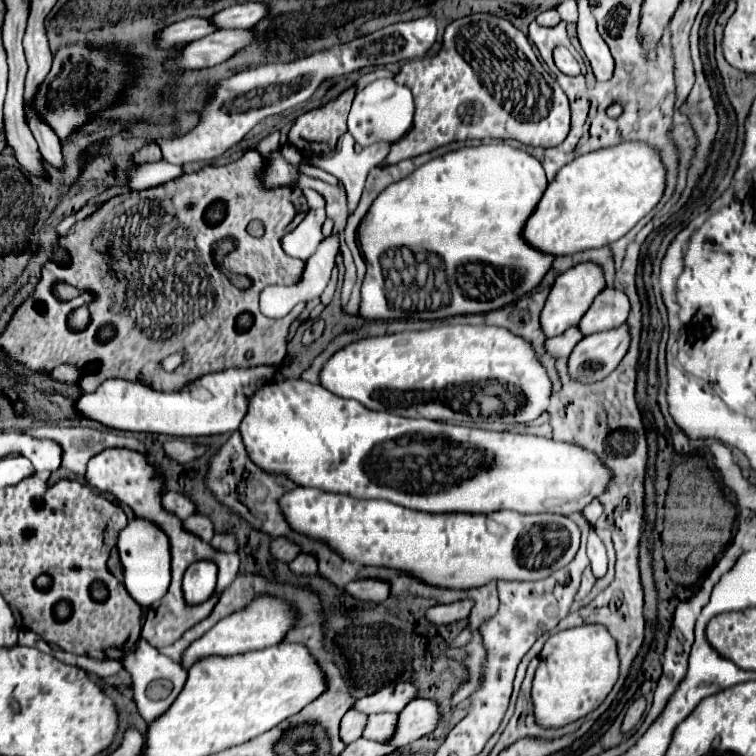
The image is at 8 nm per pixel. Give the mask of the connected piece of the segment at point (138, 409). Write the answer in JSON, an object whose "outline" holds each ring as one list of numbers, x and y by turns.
{"outline":[[260,365,254,369,226,369,208,373,180,391,162,393,144,383,124,379,106,379,94,393,82,395,74,403,80,417,96,421,108,429,132,433,162,433,172,437,210,437,232,433,246,415,250,395,264,383,272,381,274,367]]}

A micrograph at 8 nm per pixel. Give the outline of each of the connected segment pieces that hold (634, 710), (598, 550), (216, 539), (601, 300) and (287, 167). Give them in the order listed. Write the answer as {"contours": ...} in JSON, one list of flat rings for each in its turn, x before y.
{"contours":[[[638,695,636,701,626,711,626,717,624,717,624,723,622,723,622,731,630,731,640,721,644,709,646,709,646,701,644,701,642,695]],[[590,527,590,535,588,535,588,557,590,557,590,565,592,565,592,571,596,577,602,577,606,573,606,565,608,565,608,559,606,559,606,549,600,541,600,537,594,533,594,529]],[[214,535,210,547,218,551,236,551,236,539,234,535]],[[612,287,600,291,592,305,578,323,578,329,582,335,592,335,592,333,620,327,626,321,630,311,628,297,622,291]],[[272,151,264,157,264,167,260,173,262,187,270,189,274,185,296,185,300,177,300,171,296,165,290,165,282,151]]]}

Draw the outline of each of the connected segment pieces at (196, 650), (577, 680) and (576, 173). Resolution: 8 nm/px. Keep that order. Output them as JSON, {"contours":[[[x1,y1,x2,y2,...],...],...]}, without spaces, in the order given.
{"contours":[[[266,595,256,597,246,609,232,613,232,617,222,619,202,637,192,641,186,647,186,651,182,653,180,665,188,671,192,667,192,663,206,659,206,657,216,657,216,655,230,657,230,655,238,655,238,653,250,653,250,651,260,651,264,647,272,647,282,641,282,637,294,623,296,623,296,617,294,617,290,605,286,605,282,599,276,601,274,597,266,597]],[[582,625,554,633,540,651,540,665,532,685,536,721,544,727,562,727,594,711,618,679,616,641,602,625]],[[620,143,582,155,548,183,536,211,524,223,524,241,554,257,604,247,652,211,664,191,664,173,658,153,646,143]]]}

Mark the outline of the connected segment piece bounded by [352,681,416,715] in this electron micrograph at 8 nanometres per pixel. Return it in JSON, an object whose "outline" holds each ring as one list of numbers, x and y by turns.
{"outline":[[402,681,396,687,384,687,374,695,358,699,356,705,352,705,352,709,366,715,384,713,384,711,400,713,412,699,416,699,416,689,410,683]]}

